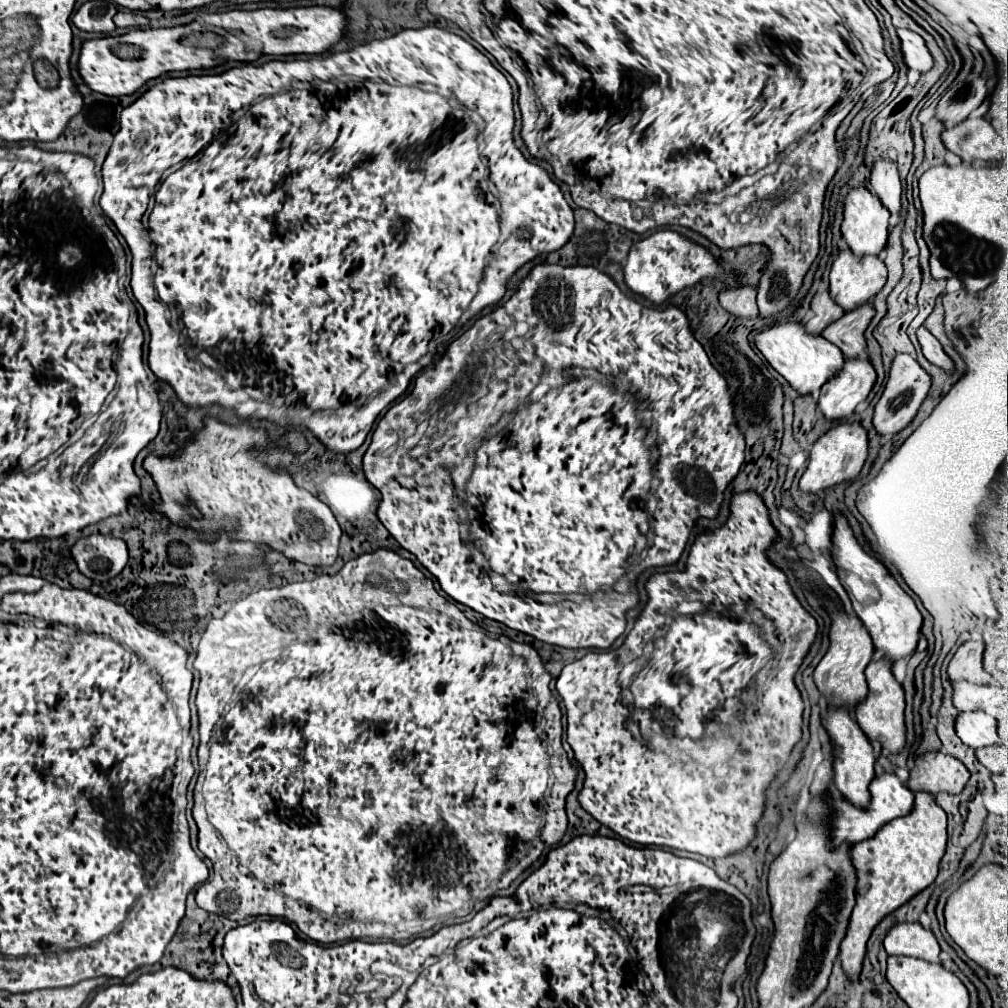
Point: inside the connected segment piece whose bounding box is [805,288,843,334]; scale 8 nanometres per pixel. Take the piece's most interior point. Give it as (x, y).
(824, 311)

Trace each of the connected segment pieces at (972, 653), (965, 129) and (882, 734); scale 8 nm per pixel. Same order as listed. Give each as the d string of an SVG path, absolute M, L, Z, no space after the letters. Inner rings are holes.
M973 638L961 644L947 666L949 680L969 680L975 684L991 684L993 678L983 670L983 664L981 664L983 650L985 650L985 644L981 638Z
M967 118L953 128L945 128L941 140L963 162L991 162L1001 158L1001 136L987 118Z
M885 658L873 660L867 666L865 676L867 676L869 692L867 692L865 700L861 700L855 706L855 720L871 742L879 742L883 746L883 750L889 752L889 754L899 752L905 746L905 716L903 716L905 698L903 698L903 688L895 680L895 676L891 674L891 662L885 662Z

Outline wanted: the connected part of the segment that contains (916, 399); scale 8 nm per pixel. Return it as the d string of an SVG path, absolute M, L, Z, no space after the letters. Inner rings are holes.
M899 354L895 360L893 360L893 366L889 370L889 378L887 378L887 384L883 388L883 394L879 396L875 408L873 408L873 428L877 434L885 436L885 434L897 434L901 432L917 414L919 410L919 404L927 398L927 392L929 392L929 386L931 386L931 378L929 374L919 366L917 360L913 360L909 354Z

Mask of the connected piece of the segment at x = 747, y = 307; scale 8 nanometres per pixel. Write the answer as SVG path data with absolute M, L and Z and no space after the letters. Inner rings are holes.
M735 284L733 288L719 292L719 302L733 316L751 318L751 316L759 314L757 304L755 304L755 294L757 294L757 290L749 284Z

